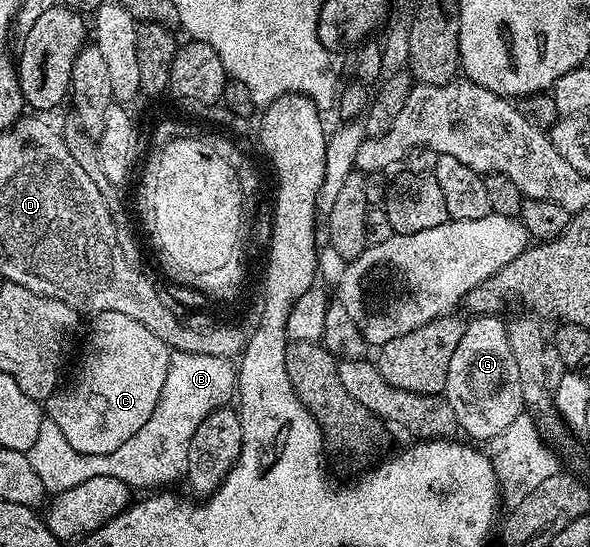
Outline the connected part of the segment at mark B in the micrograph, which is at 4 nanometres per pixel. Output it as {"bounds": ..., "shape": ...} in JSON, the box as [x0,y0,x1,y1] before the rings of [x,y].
{"bounds":[27,352,237,494],"shape":[[[170,352],[167,379],[163,379],[163,391],[151,419],[123,443],[107,455],[87,455],[75,451],[59,426],[48,419],[39,423],[39,435],[35,443],[27,450],[29,462],[43,479],[46,490],[54,494],[75,487],[75,483],[84,483],[86,479],[95,479],[107,475],[119,479],[134,490],[157,491],[169,487],[172,481],[184,478],[187,474],[187,451],[191,447],[191,435],[199,431],[199,423],[211,415],[211,411],[230,404],[229,396],[234,396],[237,384],[237,365],[230,358],[215,355],[191,355],[190,353]]]}

